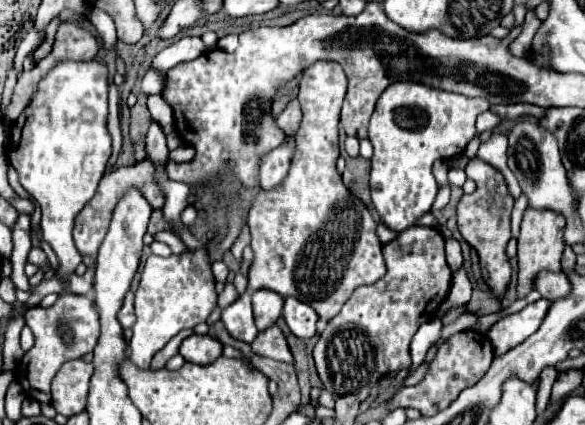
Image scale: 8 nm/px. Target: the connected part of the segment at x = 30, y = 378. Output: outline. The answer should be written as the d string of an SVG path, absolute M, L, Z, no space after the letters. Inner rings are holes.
M62 294L50 308L36 306L36 308L28 310L26 324L34 332L36 344L22 358L22 370L18 374L18 384L24 388L28 398L32 398L40 404L50 404L50 382L52 382L54 374L58 372L58 368L64 362L68 362L72 358L82 358L84 354L94 350L94 346L100 338L100 316L98 316L98 310L94 308L90 298ZM64 326L72 334L72 342L68 346L64 346L64 342L62 342L62 328Z

